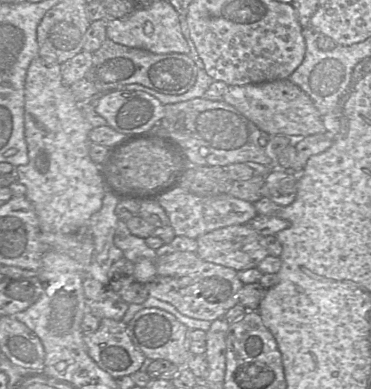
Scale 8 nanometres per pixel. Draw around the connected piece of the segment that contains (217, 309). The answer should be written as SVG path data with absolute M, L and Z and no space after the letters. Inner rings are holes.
M178 252L166 256L154 256L148 259L150 268L154 268L152 280L145 283L149 296L171 304L181 314L190 318L213 322L224 318L229 309L237 304L237 292L243 286L238 277L238 272L221 266L200 260L195 252Z

